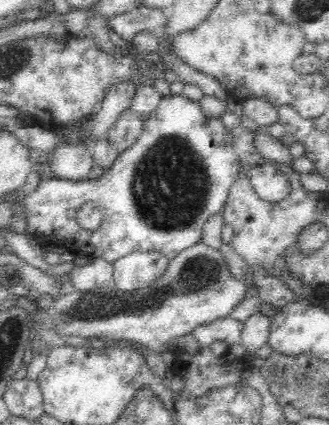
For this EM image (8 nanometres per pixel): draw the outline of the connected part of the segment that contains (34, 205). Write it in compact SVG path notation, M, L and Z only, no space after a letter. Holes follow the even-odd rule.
M163 96L157 108L145 117L143 133L139 136L139 139L127 148L127 150L120 153L117 160L115 160L115 164L113 164L113 166L105 171L99 178L85 178L72 181L69 179L52 177L40 181L34 192L31 192L31 194L27 196L23 196L28 209L27 221L29 221L26 234L35 237L37 243L43 247L46 245L54 246L58 242L61 242L62 246L65 246L67 251L76 253L82 252L81 254L84 254L83 256L91 256L94 259L103 257L109 262L113 262L114 260L117 260L117 258L121 258L126 254L131 254L136 250L163 251L163 253L169 257L169 260L171 260L188 246L193 246L200 241L205 223L213 216L213 214L217 214L224 209L225 204L228 202L228 195L231 186L233 186L233 182L235 182L239 176L244 176L244 174L245 170L243 170L241 161L237 156L236 150L233 148L233 137L231 137L231 134L225 129L225 127L223 127L220 118L205 116L203 111L201 111L199 102L192 102L189 98L185 98L185 96ZM89 202L93 202L94 205L101 209L101 213L103 213L102 224L98 226L97 230L92 231L91 229L87 229L87 227L83 227L83 225L77 221L78 211L81 211L83 204L89 204Z

